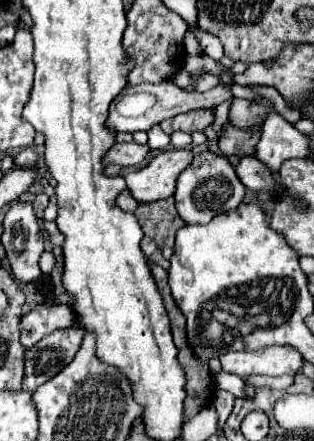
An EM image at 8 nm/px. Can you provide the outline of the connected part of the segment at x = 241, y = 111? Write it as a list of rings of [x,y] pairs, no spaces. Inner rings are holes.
[[[234,99],[232,107],[230,107],[230,115],[228,119],[238,125],[238,127],[250,127],[252,123],[258,125],[258,121],[264,121],[266,119],[266,111],[252,103],[252,101],[246,101],[246,99]]]

